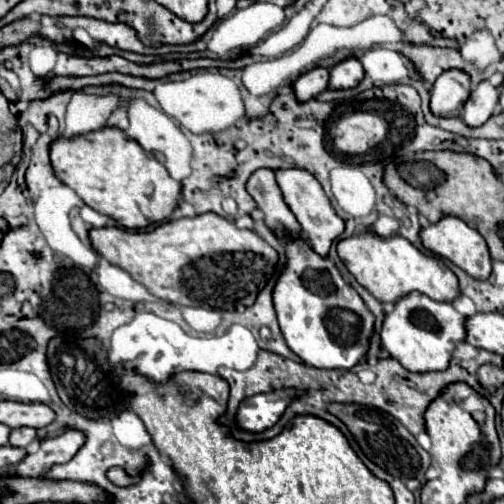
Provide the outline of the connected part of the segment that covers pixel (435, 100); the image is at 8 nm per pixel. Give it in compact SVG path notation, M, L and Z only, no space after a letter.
M451 69L451 73L443 73L443 77L437 77L431 89L431 111L439 117L457 117L463 111L463 105L467 97L471 95L471 77L463 73L463 69Z

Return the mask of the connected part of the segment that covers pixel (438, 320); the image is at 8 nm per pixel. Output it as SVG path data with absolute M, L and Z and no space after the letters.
M413 291L409 295L403 295L395 303L393 311L385 315L385 321L381 325L381 347L409 371L441 371L449 365L457 343L465 339L463 321L465 317L457 313L449 303L435 301Z

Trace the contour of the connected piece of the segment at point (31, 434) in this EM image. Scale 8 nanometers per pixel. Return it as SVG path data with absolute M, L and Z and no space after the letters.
M19 427L19 429L11 429L9 443L13 447L27 447L35 437L37 437L35 429L31 429L31 427Z

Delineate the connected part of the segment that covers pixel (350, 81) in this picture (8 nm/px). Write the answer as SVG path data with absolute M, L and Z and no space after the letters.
M349 57L335 67L331 67L331 79L329 79L329 89L351 89L357 87L363 79L365 71L363 65L357 57Z

